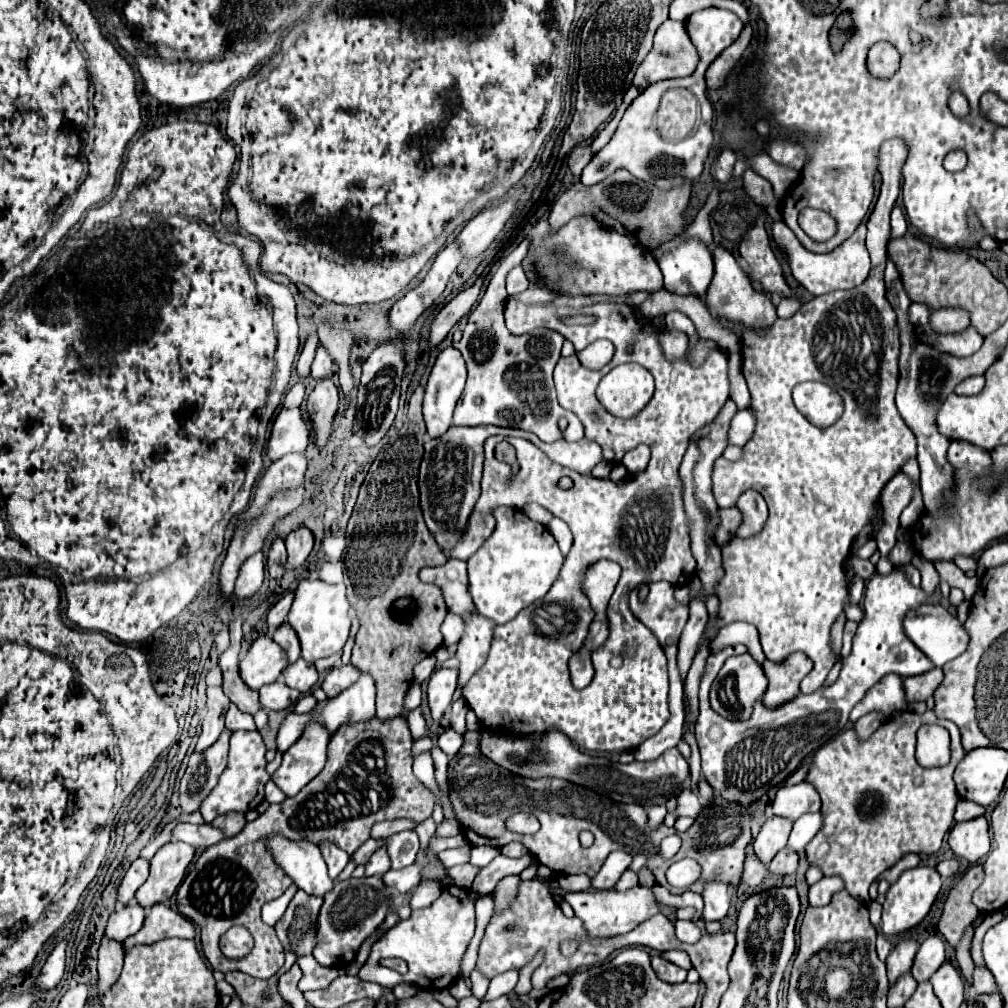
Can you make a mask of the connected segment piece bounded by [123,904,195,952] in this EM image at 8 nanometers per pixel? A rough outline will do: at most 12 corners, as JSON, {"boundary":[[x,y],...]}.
{"boundary":[[155,904],[123,950],[163,938],[195,938],[191,920]]}

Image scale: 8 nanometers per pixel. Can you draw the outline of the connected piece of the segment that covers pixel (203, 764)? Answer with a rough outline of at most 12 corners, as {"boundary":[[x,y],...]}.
{"boundary":[[231,732],[193,752],[179,784],[183,814],[197,812],[227,766]]}

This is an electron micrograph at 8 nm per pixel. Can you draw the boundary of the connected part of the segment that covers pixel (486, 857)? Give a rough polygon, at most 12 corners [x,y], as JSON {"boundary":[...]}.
{"boundary":[[488,845],[471,846],[469,862],[487,866],[499,854]]}

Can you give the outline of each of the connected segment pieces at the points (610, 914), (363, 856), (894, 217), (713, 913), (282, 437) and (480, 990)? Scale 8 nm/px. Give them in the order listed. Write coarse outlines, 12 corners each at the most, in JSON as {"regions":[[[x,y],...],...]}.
{"regions":[[[589,888],[563,898],[589,938],[627,934],[659,914],[653,888]],[[369,838],[351,858],[365,864],[385,840]],[[901,208],[891,212],[891,240],[907,232]],[[707,880],[703,920],[721,920],[729,910],[727,884]],[[301,406],[275,416],[269,458],[305,452],[309,422]],[[471,972],[471,992],[483,998],[489,986],[483,974]]]}

